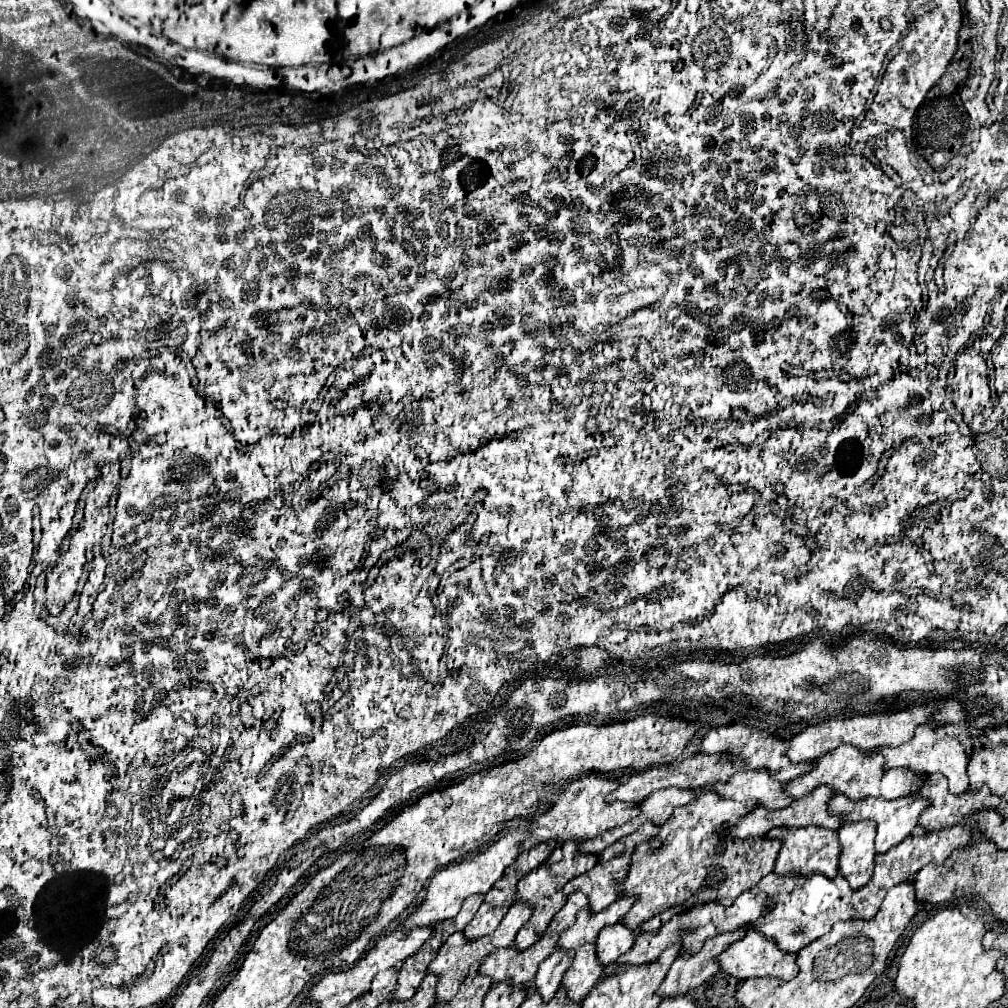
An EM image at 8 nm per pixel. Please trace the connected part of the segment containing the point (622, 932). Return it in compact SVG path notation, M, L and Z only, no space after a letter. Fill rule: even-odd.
M623 923L605 927L597 937L597 957L603 965L611 965L631 949L631 943L635 943L635 933Z

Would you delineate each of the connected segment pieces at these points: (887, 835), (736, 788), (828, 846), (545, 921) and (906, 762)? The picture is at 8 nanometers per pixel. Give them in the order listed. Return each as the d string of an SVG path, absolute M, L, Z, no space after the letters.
M833 795L829 809L837 815L843 815L845 821L861 821L861 819L875 819L877 821L877 839L875 839L875 849L877 853L885 853L891 849L895 843L903 841L917 825L919 825L919 815L931 805L929 799L923 799L919 795L913 797L903 797L903 799L879 799L879 797L867 797L861 799L859 803L851 803L845 795Z
M755 769L755 771L741 771L733 775L727 783L715 783L711 789L727 799L733 801L745 801L745 799L759 799L759 805L769 809L783 809L793 803L789 795L783 795L785 783L771 777L767 769Z
M773 827L767 833L767 839L779 839L781 851L775 863L775 873L785 875L787 871L797 871L803 875L811 873L823 873L829 879L835 879L839 873L839 841L835 839L835 831L825 829L825 827L803 827L803 829L787 829L787 827Z
M565 843L565 845L563 845L563 859L561 859L559 863L555 863L555 865L551 865L551 867L543 867L543 865L541 865L539 869L531 871L529 875L525 875L525 877L519 881L519 885L517 885L517 895L519 895L519 899L517 899L517 901L535 903L535 911L533 911L533 917L525 923L525 927L519 931L519 935L517 935L517 939L515 939L515 947L517 947L517 949L527 949L527 947L531 947L533 943L537 943L537 941L543 937L543 933L545 933L545 929L549 927L553 915L567 903L567 895L563 895L563 885L565 885L571 877L577 877L577 875L589 871L589 869L595 865L595 861L599 859L599 855L579 855L579 845L581 845L581 843Z
M923 725L923 727L917 727L915 737L909 743L901 745L901 747L879 747L875 751L883 753L885 769L909 767L917 773L937 773L939 771L949 779L949 789L955 795L969 791L969 777L967 777L969 755L965 751L965 747L955 737L949 737L943 729L931 729L929 725Z

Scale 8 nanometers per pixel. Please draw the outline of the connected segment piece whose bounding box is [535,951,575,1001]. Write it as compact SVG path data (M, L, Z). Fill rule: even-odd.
M553 951L553 955L549 955L539 965L539 971L535 975L535 987L545 1001L551 1001L559 991L561 979L567 973L567 967L571 965L573 957L575 955L571 955L571 951Z

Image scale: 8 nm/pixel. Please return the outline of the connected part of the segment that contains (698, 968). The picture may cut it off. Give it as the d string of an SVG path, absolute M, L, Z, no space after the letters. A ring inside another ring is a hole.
M747 927L715 935L703 943L703 947L695 955L679 955L675 963L671 965L667 977L659 985L659 995L663 997L675 997L675 995L687 995L689 991L697 989L705 979L715 975L719 971L717 957L727 949L731 943L743 939L747 933Z

